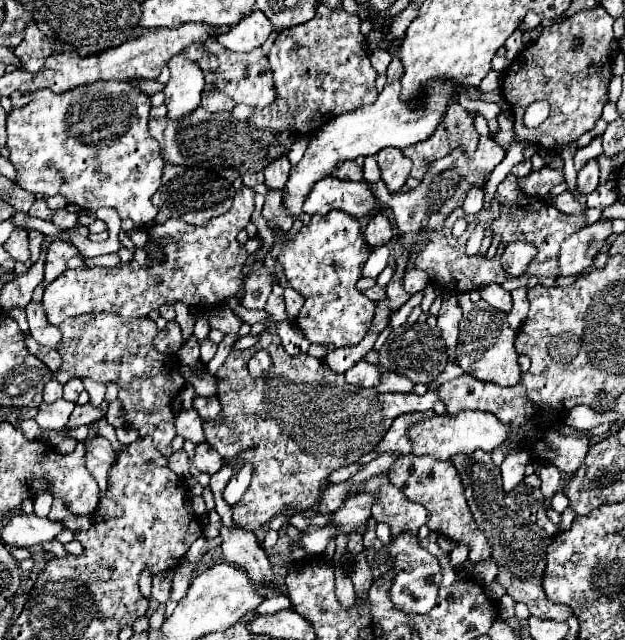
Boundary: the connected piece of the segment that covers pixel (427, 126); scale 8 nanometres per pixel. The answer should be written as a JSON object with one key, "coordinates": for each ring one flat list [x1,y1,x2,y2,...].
{"coordinates":[[393,57,391,65,387,69,385,89,379,93,375,103,361,107,361,109,355,109,353,113,341,113,341,117,333,117,333,121,327,121,317,133,311,135,305,157,295,167,291,167,291,175,289,175,289,181,285,185,285,191,283,191,283,195,285,195,283,205,285,205,289,215,297,217,301,213,301,207,309,195,309,189,321,177,327,177,331,173,331,169,337,167,337,163,347,161,347,159,357,159,359,155,377,155,385,147,405,149,409,145,415,145,415,143,431,137,433,131,443,121,449,103,463,93,467,93,469,99,481,99,481,101,497,103,505,115,511,115,511,105,505,101,505,97,501,97,501,89,483,93,477,87,457,85,447,77,439,77,439,79,433,77,429,83,425,83,421,87,419,97,403,101,401,99,401,77,403,77,403,65,397,57]]}

